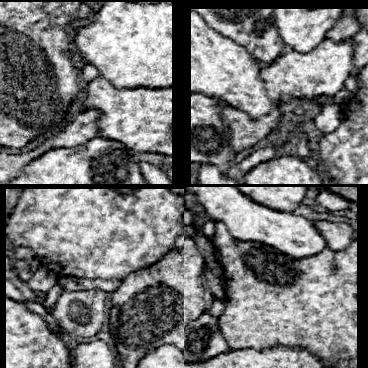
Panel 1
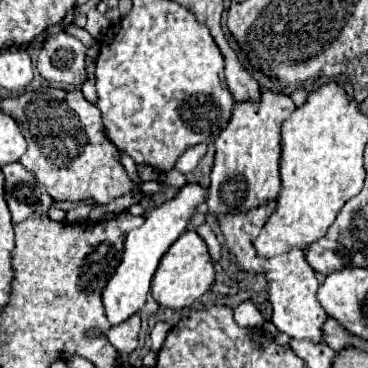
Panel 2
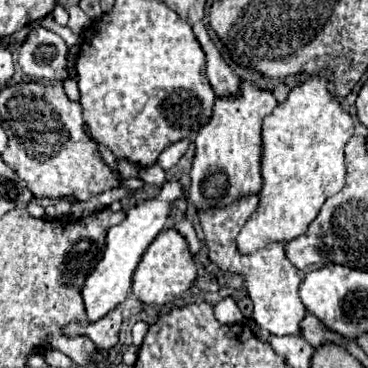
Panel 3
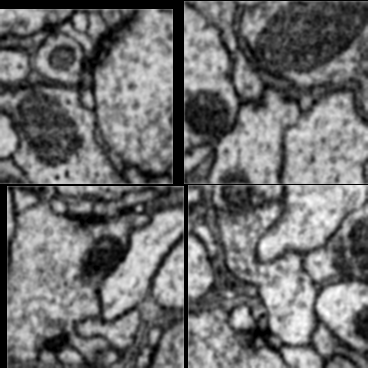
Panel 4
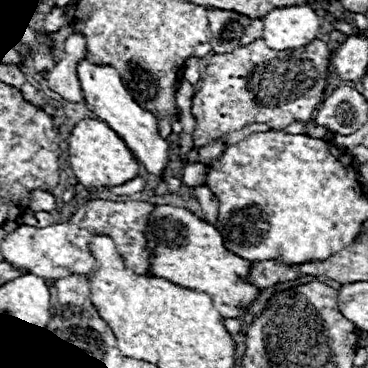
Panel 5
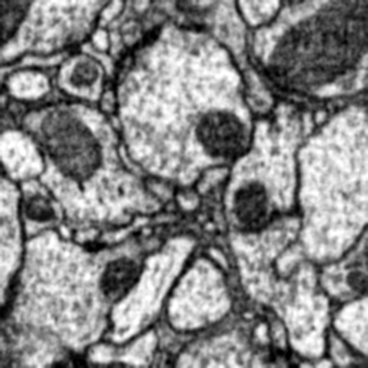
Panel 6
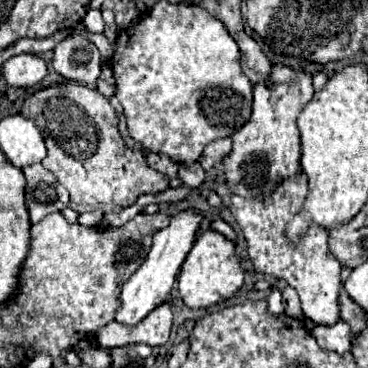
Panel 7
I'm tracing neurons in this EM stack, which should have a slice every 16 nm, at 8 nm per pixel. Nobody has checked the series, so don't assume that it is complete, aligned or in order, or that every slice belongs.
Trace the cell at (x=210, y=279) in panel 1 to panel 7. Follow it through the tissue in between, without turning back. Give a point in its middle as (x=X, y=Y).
(x=91, y=219)

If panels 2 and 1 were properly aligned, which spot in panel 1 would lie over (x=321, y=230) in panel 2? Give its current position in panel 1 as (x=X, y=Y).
(x=239, y=49)

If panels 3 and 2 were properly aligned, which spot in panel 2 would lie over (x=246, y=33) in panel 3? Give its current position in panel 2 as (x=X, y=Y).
(x=265, y=36)

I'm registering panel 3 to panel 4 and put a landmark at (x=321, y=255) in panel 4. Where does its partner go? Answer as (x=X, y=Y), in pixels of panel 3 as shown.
(x=302, y=242)

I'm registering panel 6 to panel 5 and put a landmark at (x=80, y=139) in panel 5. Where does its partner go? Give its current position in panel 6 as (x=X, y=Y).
(x=189, y=320)

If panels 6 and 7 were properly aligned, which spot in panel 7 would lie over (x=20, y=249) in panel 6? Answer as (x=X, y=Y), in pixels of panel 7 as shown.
(x=28, y=234)

